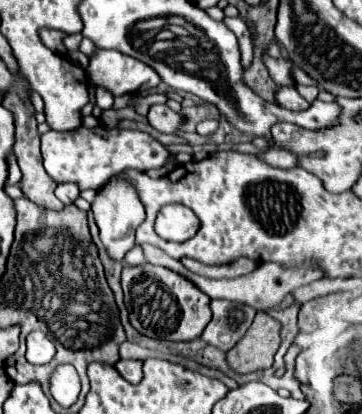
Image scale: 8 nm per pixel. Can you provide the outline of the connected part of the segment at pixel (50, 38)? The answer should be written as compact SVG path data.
M41 29L39 31L39 37L42 42L52 51L60 54L66 53L66 48L63 44L63 39L67 36L66 33L52 29Z

